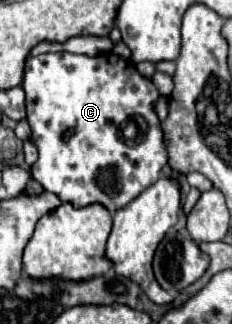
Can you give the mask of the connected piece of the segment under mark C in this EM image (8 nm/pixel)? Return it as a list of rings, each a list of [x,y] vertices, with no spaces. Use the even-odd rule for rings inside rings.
[[[69,51],[27,57],[21,87],[27,95],[27,121],[31,125],[31,141],[39,151],[35,165],[31,165],[31,177],[41,183],[45,191],[55,193],[61,201],[71,203],[73,207],[99,203],[109,213],[115,213],[127,207],[141,191],[145,191],[145,187],[153,185],[161,177],[161,171],[169,161],[169,153],[165,151],[165,131],[161,131],[161,121],[155,111],[159,91],[153,81],[139,75],[129,59],[123,59],[113,51],[95,57],[75,55]],[[129,117],[141,117],[147,125],[145,135],[135,145],[127,145],[121,139],[121,125]],[[69,127],[75,129],[75,135],[65,143],[61,135]]]

